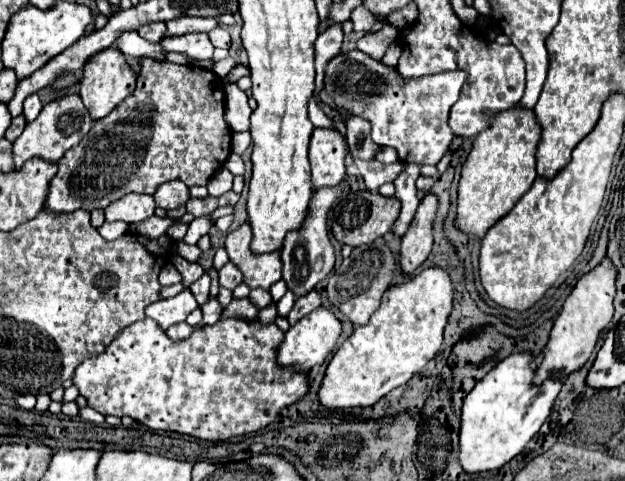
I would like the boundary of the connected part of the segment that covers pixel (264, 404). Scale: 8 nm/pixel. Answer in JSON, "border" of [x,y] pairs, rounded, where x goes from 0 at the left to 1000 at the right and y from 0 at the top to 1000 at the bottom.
{"border":[[[234,661],[198,682],[160,740],[134,748],[118,773],[118,798],[138,823],[141,844],[166,865],[211,865],[253,898],[288,898],[336,919],[365,915],[429,886],[451,848],[467,844],[496,815],[496,778],[474,769],[474,761],[445,757],[442,732],[451,707],[454,690],[442,674],[358,661],[307,690],[301,707],[275,711],[246,665]]]}

